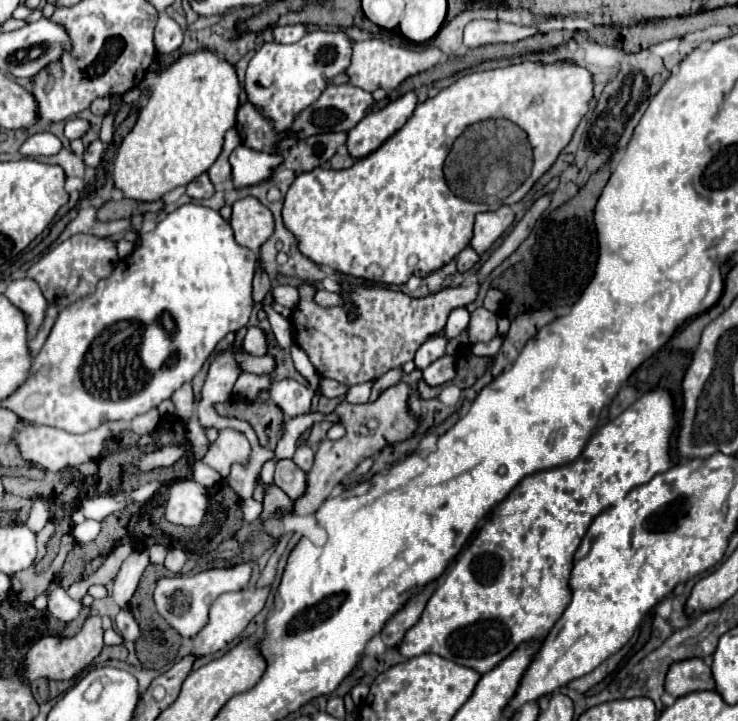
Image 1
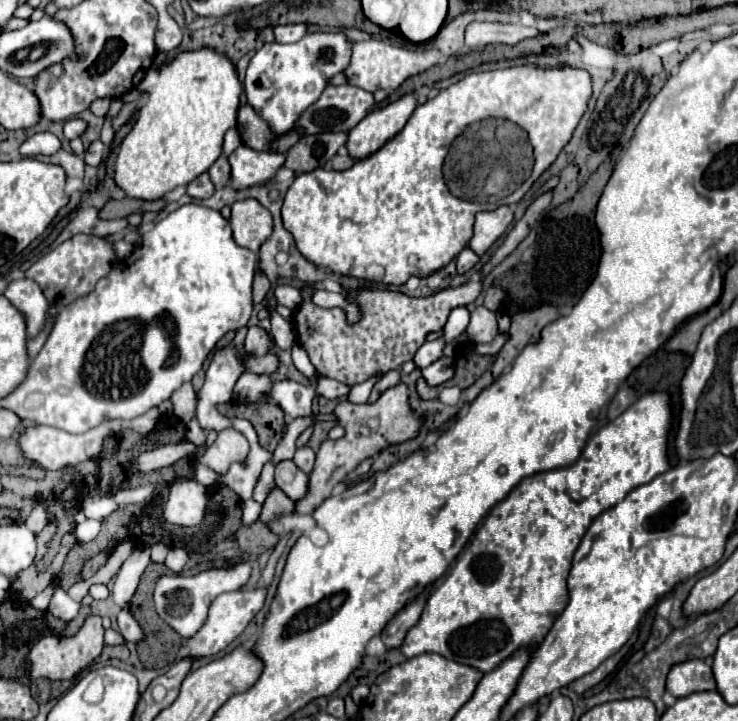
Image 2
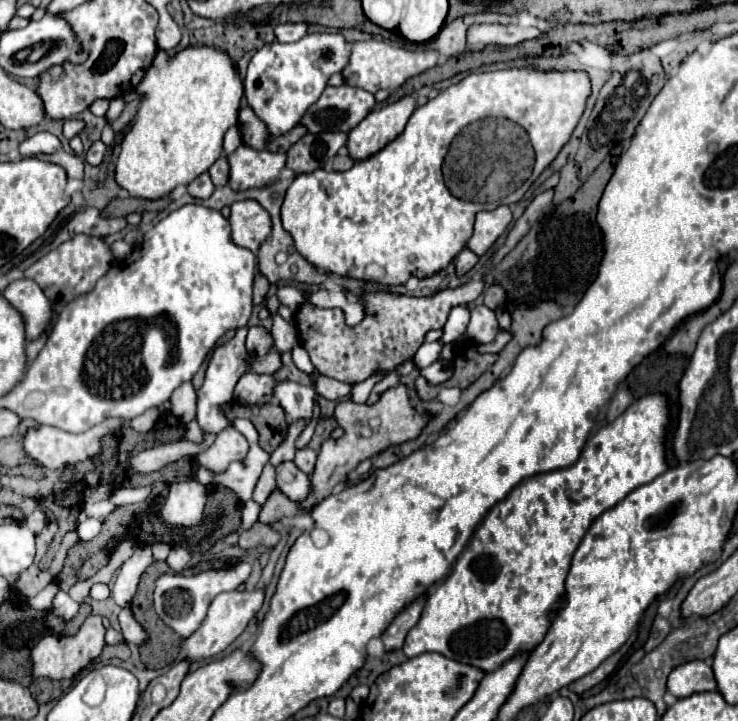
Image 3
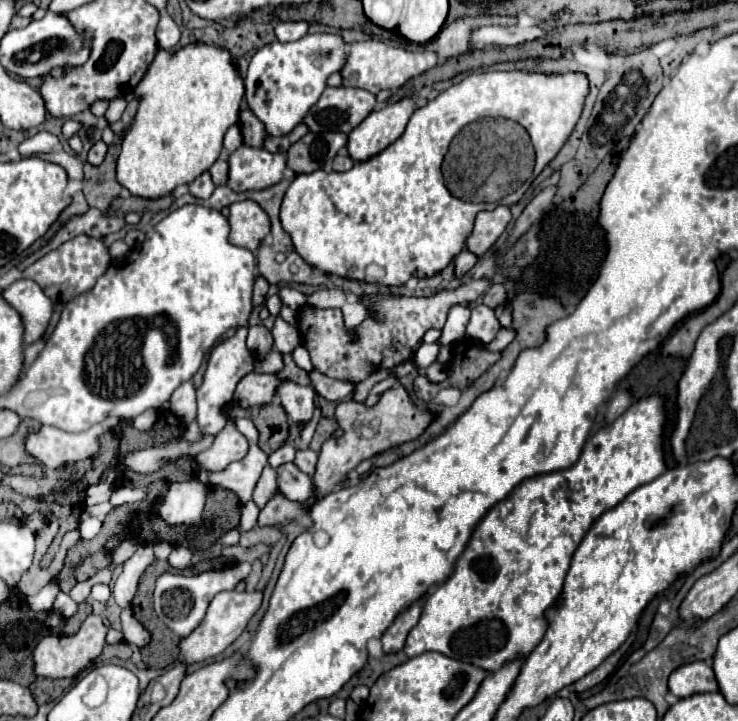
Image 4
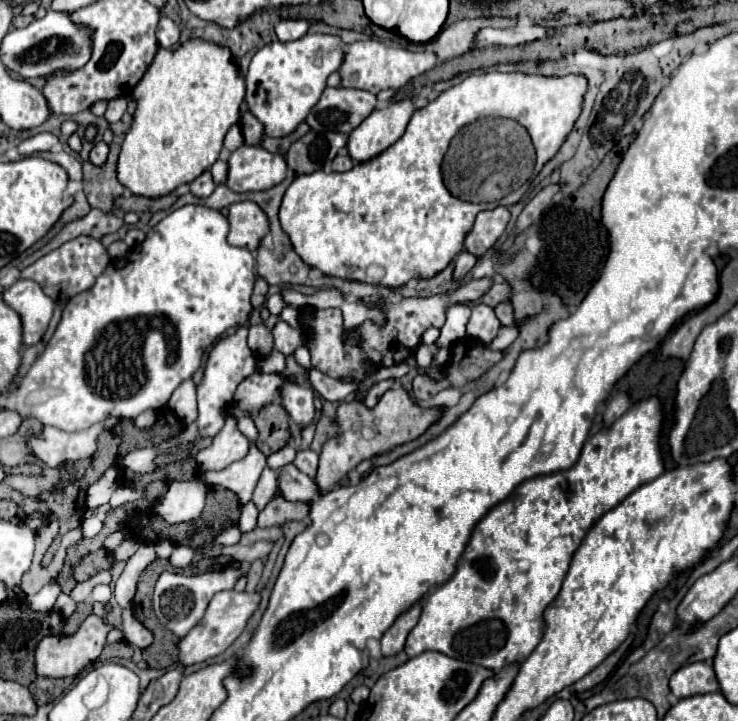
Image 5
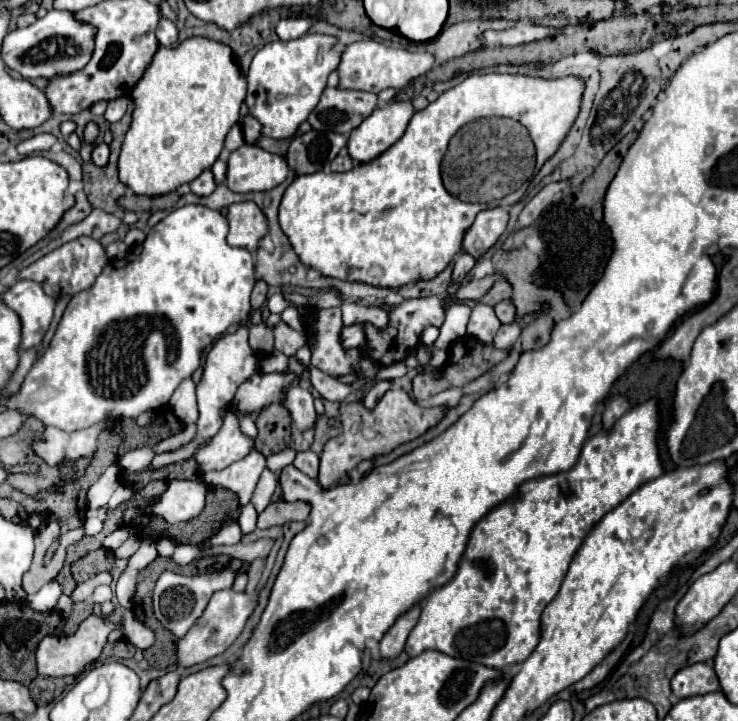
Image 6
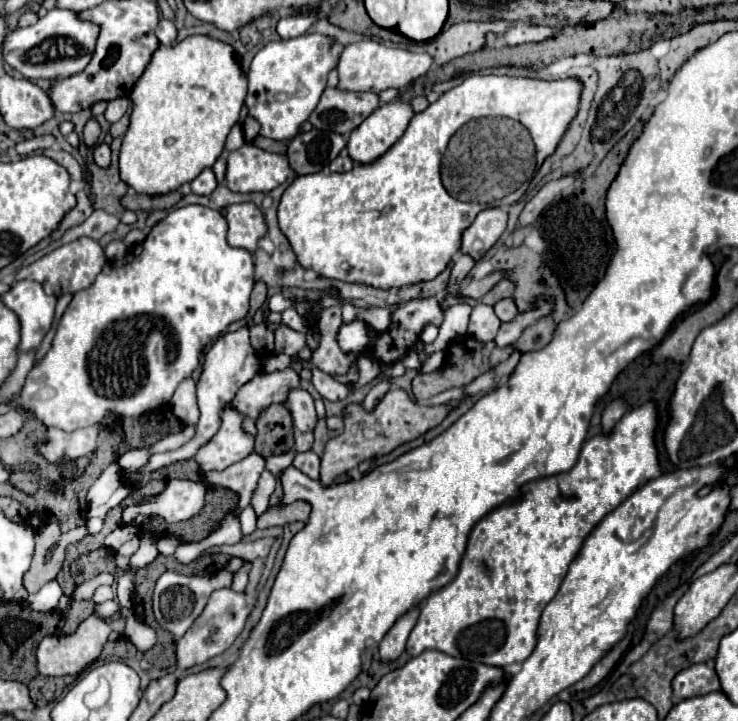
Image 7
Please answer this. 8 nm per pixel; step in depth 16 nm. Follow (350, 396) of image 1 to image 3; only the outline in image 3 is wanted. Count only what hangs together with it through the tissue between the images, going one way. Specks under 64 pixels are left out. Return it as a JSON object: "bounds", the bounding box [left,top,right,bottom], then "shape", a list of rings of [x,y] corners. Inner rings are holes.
{"bounds":[350,372,386,402],"shape":[[[378,372],[378,374],[372,374],[368,380],[356,384],[356,386],[352,388],[352,394],[350,394],[352,400],[354,400],[354,402],[366,402],[366,398],[368,398],[372,386],[374,386],[376,382],[380,382],[384,376],[386,376],[386,372]]]}

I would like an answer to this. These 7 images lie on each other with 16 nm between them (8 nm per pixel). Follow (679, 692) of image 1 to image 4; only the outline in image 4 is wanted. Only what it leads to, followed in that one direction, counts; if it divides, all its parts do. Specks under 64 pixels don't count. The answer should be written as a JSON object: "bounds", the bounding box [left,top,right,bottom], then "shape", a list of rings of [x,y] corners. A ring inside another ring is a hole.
{"bounds":[668,662,718,698],"shape":[[[692,662],[672,672],[668,680],[668,688],[676,698],[688,698],[694,694],[716,692],[718,682],[712,666],[708,666],[706,662]]]}

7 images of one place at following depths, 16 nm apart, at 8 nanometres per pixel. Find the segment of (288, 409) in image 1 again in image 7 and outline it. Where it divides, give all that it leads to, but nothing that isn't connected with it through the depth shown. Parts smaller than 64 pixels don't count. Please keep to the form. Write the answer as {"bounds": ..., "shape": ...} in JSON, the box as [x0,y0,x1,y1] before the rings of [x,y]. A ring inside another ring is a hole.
{"bounds":[286,388,318,432],"shape":[[[304,388],[292,390],[286,406],[288,406],[290,412],[292,412],[294,430],[296,430],[296,432],[310,432],[310,430],[316,428],[318,416],[316,416],[314,400],[312,400],[312,396],[308,394],[308,390],[304,390]]]}

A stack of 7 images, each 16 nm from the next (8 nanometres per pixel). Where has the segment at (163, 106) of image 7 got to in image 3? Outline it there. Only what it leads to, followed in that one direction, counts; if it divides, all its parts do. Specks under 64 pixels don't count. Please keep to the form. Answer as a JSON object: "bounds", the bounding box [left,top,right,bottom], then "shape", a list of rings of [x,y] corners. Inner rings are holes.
{"bounds":[116,46,244,200],"shape":[[[188,46],[174,56],[160,50],[142,82],[136,86],[136,92],[142,96],[142,102],[132,128],[122,140],[122,150],[116,160],[116,182],[128,190],[130,196],[156,200],[170,194],[180,184],[190,184],[218,160],[226,130],[238,124],[244,84],[228,52],[216,50],[214,46]]]}

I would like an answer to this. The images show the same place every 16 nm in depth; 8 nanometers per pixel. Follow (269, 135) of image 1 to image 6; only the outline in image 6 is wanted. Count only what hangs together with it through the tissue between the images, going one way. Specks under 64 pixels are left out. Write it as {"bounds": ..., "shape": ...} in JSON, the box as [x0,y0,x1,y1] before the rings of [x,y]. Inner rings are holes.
{"bounds":[242,114,260,144],"shape":[[[248,114],[248,116],[242,120],[242,132],[244,132],[246,142],[248,142],[248,144],[254,144],[256,138],[260,136],[260,122]]]}

